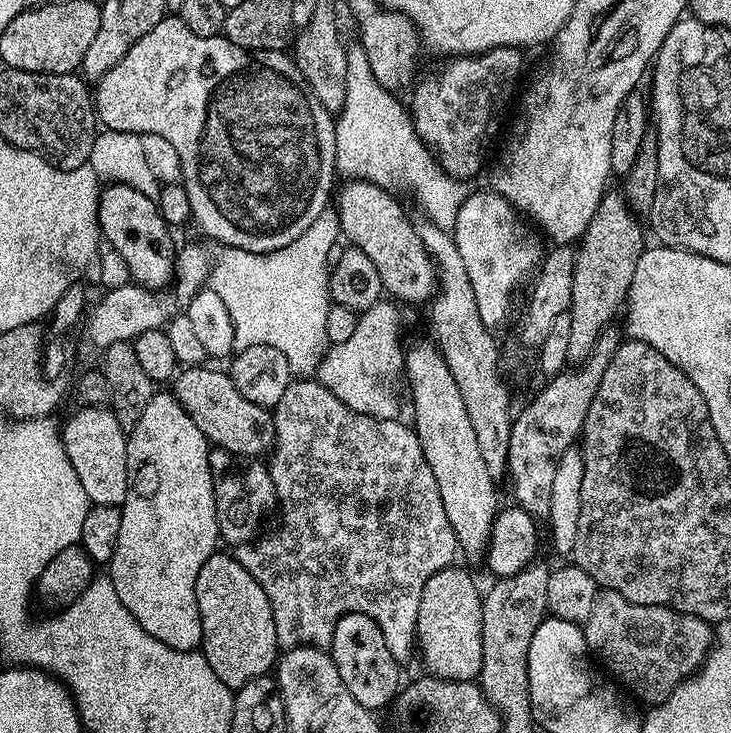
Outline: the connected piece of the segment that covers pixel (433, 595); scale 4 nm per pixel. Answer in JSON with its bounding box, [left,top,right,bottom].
[416,566,482,681]

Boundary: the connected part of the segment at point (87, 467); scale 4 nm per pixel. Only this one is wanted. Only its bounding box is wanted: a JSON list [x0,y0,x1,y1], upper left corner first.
[62,407,128,505]

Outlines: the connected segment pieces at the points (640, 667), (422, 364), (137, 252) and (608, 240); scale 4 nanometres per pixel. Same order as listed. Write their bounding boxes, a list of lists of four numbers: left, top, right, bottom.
[[582,590,714,706],[402,339,498,561],[96,183,177,290],[568,191,646,366]]

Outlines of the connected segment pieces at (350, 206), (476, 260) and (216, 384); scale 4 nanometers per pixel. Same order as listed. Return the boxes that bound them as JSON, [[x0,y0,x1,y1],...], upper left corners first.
[[338,180,438,304],[450,190,542,329],[174,366,276,457]]

